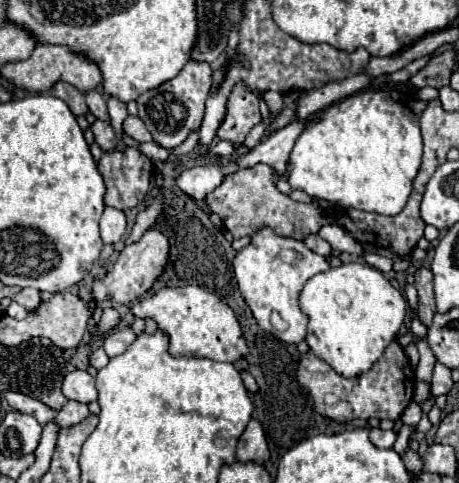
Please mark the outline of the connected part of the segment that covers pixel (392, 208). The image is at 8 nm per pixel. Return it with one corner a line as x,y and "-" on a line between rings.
359,91
343,101
333,103
319,117
321,121
309,125
297,139
289,161
287,181
293,189
301,189
311,197
335,203
343,209
375,211
381,215
397,215
411,193
411,183
421,167
423,141
419,129
419,115
425,109
423,101
405,99
397,91

